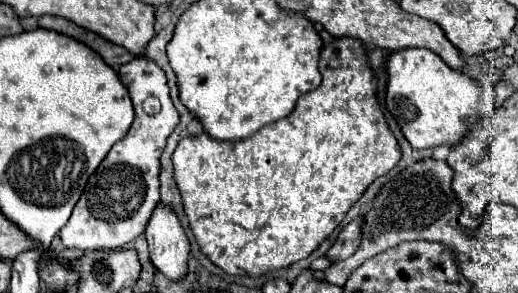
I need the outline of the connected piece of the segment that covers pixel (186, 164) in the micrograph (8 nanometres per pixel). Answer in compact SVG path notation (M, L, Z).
M334 39L332 43L324 45L322 51L320 51L320 73L322 73L322 83L320 87L316 87L314 91L310 93L304 93L298 103L296 103L296 109L272 123L272 125L266 125L262 127L254 137L246 139L246 141L236 141L236 143L228 143L228 141L216 141L212 137L208 137L206 133L198 135L198 137L184 137L174 155L172 155L172 163L174 163L174 181L176 181L176 187L180 191L180 197L182 197L182 205L184 205L184 213L188 217L188 223L190 223L190 229L196 237L196 243L200 245L202 253L216 265L220 267L222 271L226 271L228 275L238 275L238 277L262 277L262 275L268 275L268 273L274 273L274 271L280 271L280 269L286 269L290 267L292 263L296 261L302 261L306 259L338 225L340 221L344 219L344 215L348 213L348 209L364 195L364 191L368 189L368 185L372 181L376 181L378 177L386 175L390 169L394 169L394 165L400 161L400 149L398 149L398 141L396 137L392 135L392 131L388 129L386 121L384 121L384 113L382 109L378 107L378 101L376 101L376 81L372 77L372 71L366 63L366 57L364 57L364 45L362 41L358 39Z

